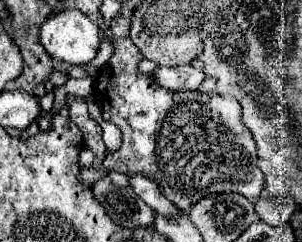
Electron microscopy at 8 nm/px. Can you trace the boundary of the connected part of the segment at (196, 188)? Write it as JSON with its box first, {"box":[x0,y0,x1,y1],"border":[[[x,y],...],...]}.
{"box":[95,16,263,212],"border":[[[117,16],[111,24],[111,30],[113,30],[113,40],[115,40],[115,52],[113,56],[109,58],[109,62],[103,66],[103,70],[97,74],[97,80],[95,80],[95,94],[97,94],[97,100],[99,100],[99,106],[103,110],[103,118],[111,124],[115,124],[121,134],[123,134],[123,144],[121,148],[111,152],[109,150],[105,158],[103,158],[103,168],[105,170],[115,170],[115,172],[121,172],[125,176],[129,174],[143,174],[147,178],[151,178],[153,182],[157,182],[157,186],[161,188],[161,192],[165,194],[167,200],[171,200],[179,210],[183,212],[189,212],[201,198],[207,198],[211,194],[221,194],[221,192],[237,192],[237,194],[243,194],[245,198],[251,198],[251,200],[257,200],[261,190],[263,190],[263,172],[257,168],[257,154],[255,154],[255,142],[253,142],[253,136],[249,134],[249,130],[245,130],[243,122],[241,122],[241,106],[237,106],[235,98],[229,98],[229,96],[219,96],[219,94],[201,94],[201,92],[169,92],[169,90],[163,90],[159,88],[151,76],[147,74],[141,74],[137,70],[137,64],[143,60],[143,54],[139,52],[139,48],[131,42],[129,38],[129,18],[123,18],[123,16]]]}

